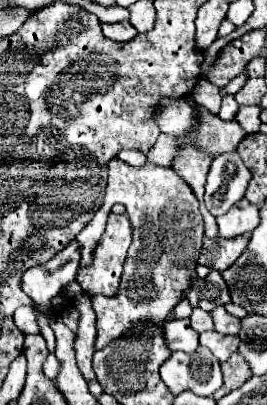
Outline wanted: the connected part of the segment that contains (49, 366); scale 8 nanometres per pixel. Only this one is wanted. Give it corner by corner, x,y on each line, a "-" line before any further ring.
50,353
50,355
46,357
44,365
42,365
42,371
44,371
44,375
46,375
48,379
54,379
54,377
58,375
58,371
60,371
60,361
56,361
56,357

